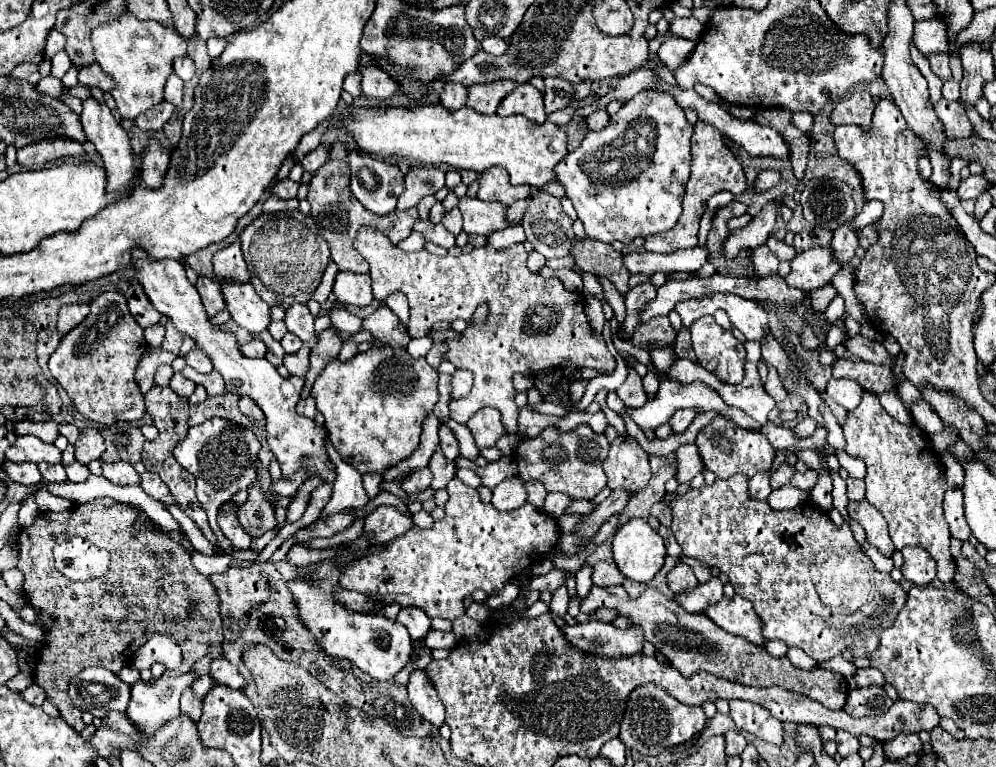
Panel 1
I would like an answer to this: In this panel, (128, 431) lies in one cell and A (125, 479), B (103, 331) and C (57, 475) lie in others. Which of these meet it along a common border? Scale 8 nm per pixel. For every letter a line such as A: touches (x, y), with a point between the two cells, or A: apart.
A: touches (118, 461)
B: touches (116, 424)
C: apart

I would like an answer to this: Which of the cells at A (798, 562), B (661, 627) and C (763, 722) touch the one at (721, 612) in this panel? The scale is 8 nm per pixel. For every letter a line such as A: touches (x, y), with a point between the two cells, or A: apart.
A: touches (756, 612)
B: touches (729, 632)
C: apart

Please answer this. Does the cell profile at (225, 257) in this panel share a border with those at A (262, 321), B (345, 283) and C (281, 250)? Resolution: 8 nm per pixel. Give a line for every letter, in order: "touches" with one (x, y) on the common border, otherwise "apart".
A: touches (235, 281)
B: apart
C: touches (245, 260)

